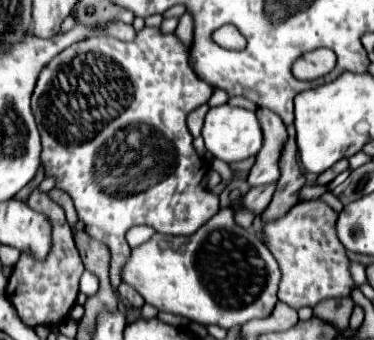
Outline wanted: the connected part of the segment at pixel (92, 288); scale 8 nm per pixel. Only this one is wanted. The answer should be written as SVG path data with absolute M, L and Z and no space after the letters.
M84 272L82 280L80 280L80 292L86 296L94 296L98 292L98 278L92 272Z

